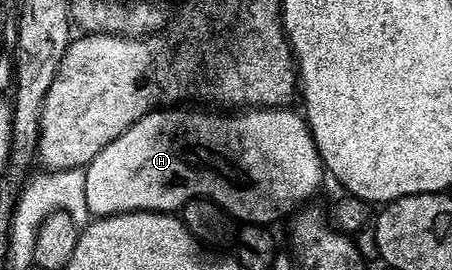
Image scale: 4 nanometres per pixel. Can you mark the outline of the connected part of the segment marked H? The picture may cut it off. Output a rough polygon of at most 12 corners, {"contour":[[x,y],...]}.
{"contour":[[294,107],[157,108],[85,166],[92,217],[211,200],[239,222],[325,180]]}

